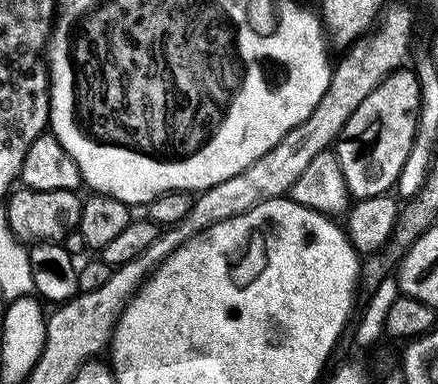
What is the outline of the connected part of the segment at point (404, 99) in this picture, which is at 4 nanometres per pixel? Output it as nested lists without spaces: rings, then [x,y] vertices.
[[[408,72],[390,75],[381,83],[374,95],[350,115],[343,137],[334,146],[349,195],[356,201],[387,197],[399,186],[399,176],[410,157],[419,127],[421,78]]]

